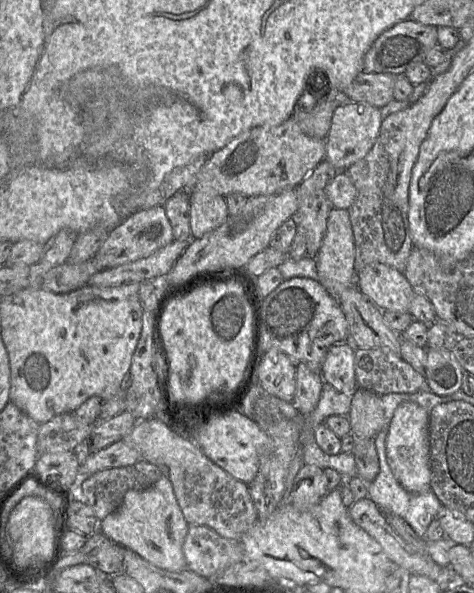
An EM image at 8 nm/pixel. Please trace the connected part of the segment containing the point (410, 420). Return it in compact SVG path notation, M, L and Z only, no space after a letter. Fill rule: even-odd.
M404 401L395 409L386 436L387 463L398 483L410 493L420 494L431 489L429 413L412 401Z

